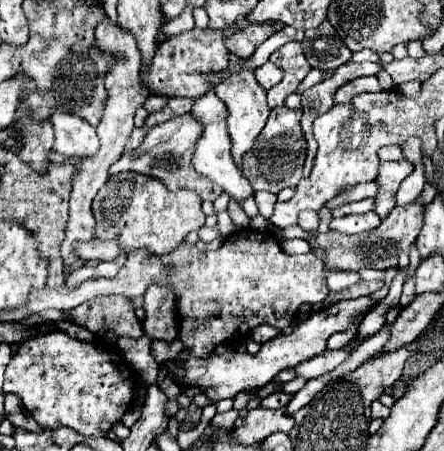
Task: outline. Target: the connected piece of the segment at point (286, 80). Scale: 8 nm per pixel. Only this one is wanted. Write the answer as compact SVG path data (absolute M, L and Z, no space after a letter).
M291 41L291 43L283 45L269 59L275 65L279 65L281 71L283 71L283 81L267 91L267 101L269 101L269 107L273 109L273 107L285 105L285 97L295 93L297 85L311 71L311 65L307 63L307 59L301 51L301 45L297 41Z

